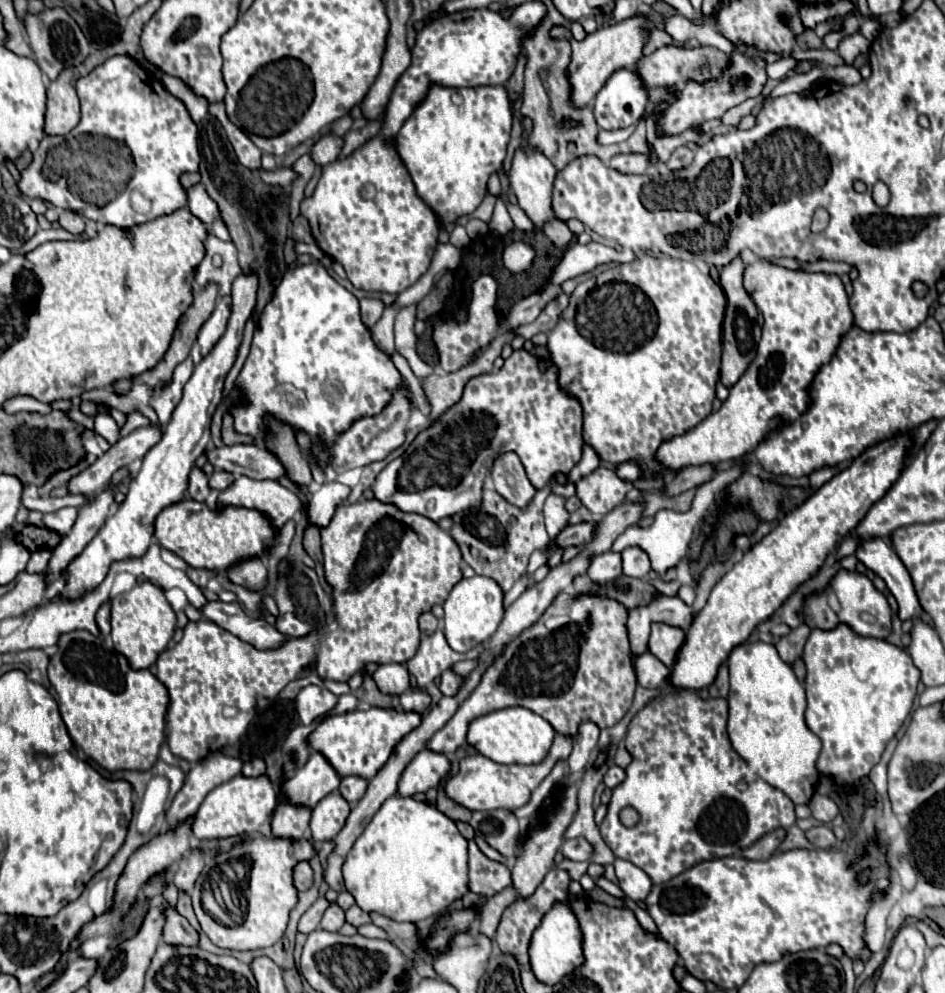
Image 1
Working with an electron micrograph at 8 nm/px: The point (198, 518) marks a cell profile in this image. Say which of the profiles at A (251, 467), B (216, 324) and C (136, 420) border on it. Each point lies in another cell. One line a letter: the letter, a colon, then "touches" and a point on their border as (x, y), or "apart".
A: apart
B: apart
C: apart

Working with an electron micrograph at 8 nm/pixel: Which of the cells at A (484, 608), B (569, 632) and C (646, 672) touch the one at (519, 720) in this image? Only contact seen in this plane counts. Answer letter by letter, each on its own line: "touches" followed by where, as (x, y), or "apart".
A: apart
B: touches (505, 708)
C: apart

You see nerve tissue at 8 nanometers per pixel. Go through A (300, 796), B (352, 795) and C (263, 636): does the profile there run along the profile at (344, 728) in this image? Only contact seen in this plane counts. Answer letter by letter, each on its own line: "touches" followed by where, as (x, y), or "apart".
A: touches (328, 762)
B: touches (356, 776)
C: apart

